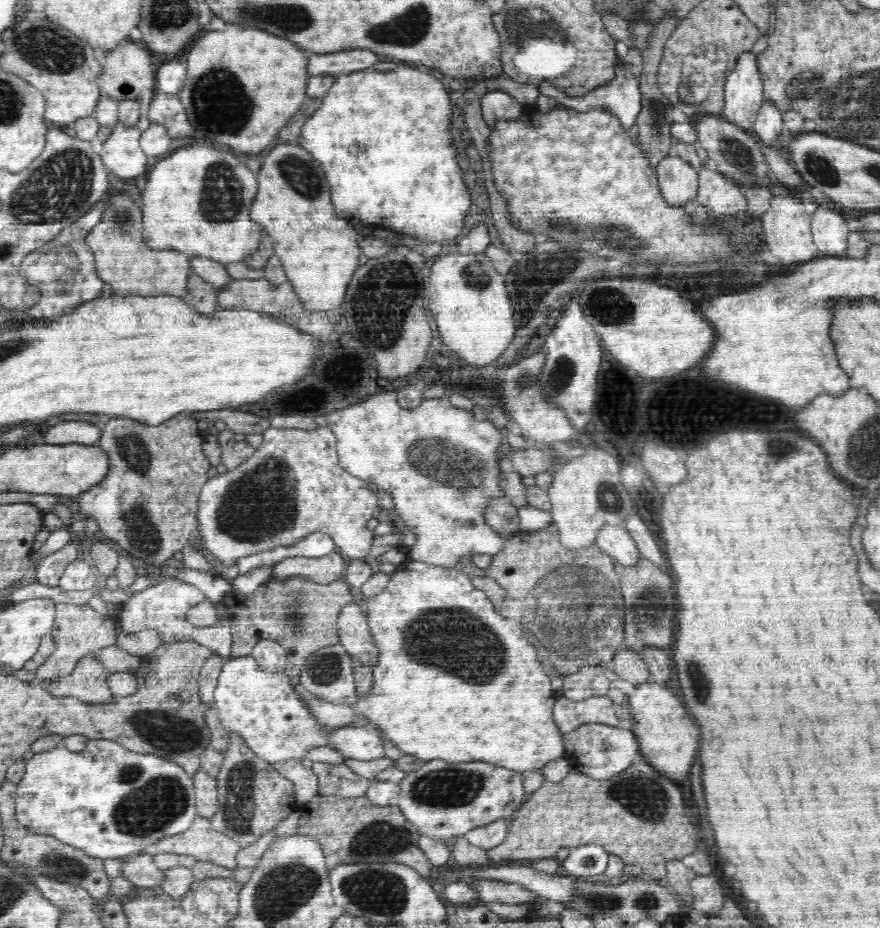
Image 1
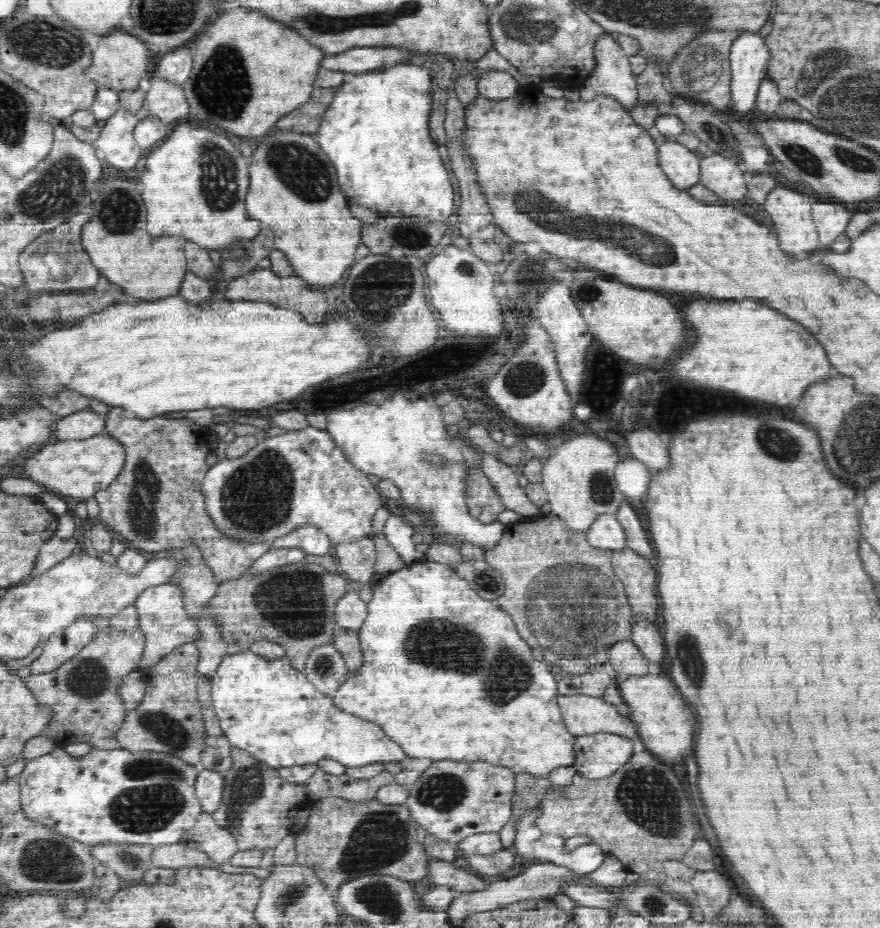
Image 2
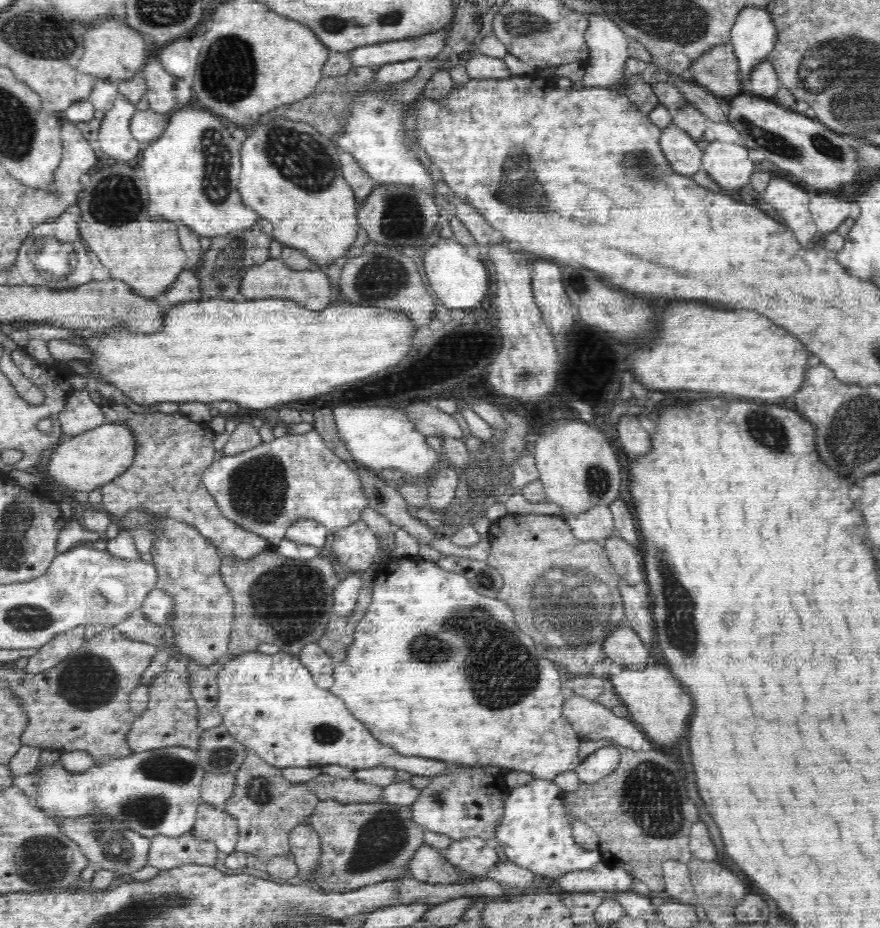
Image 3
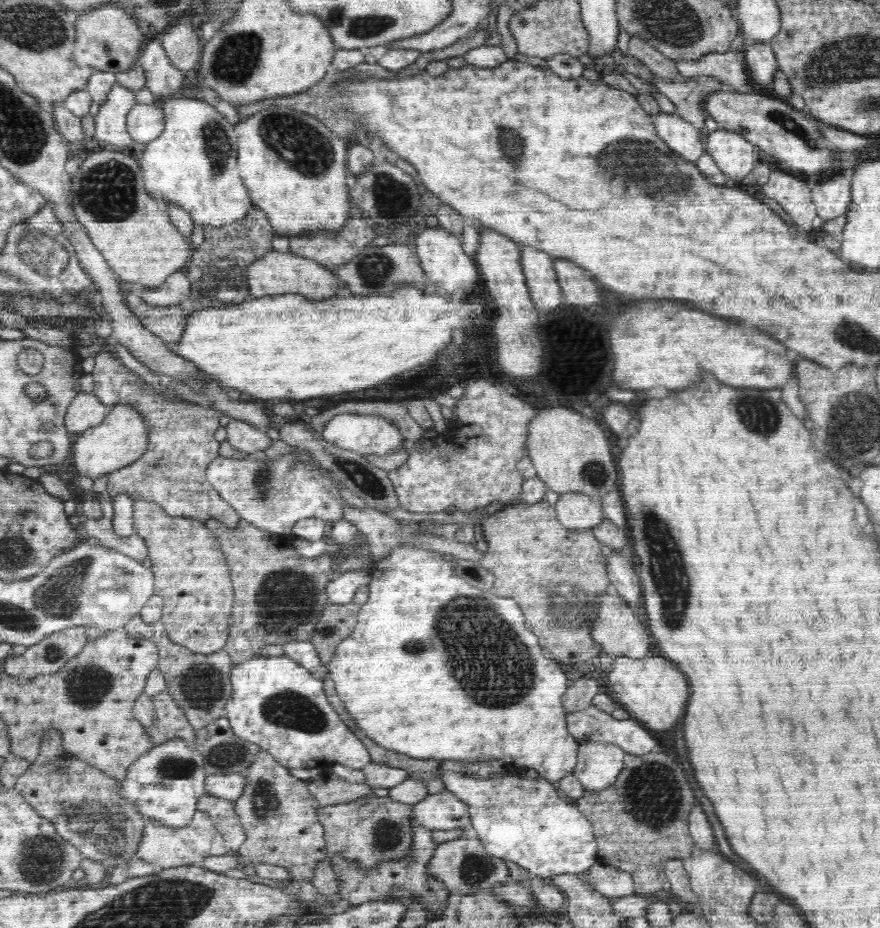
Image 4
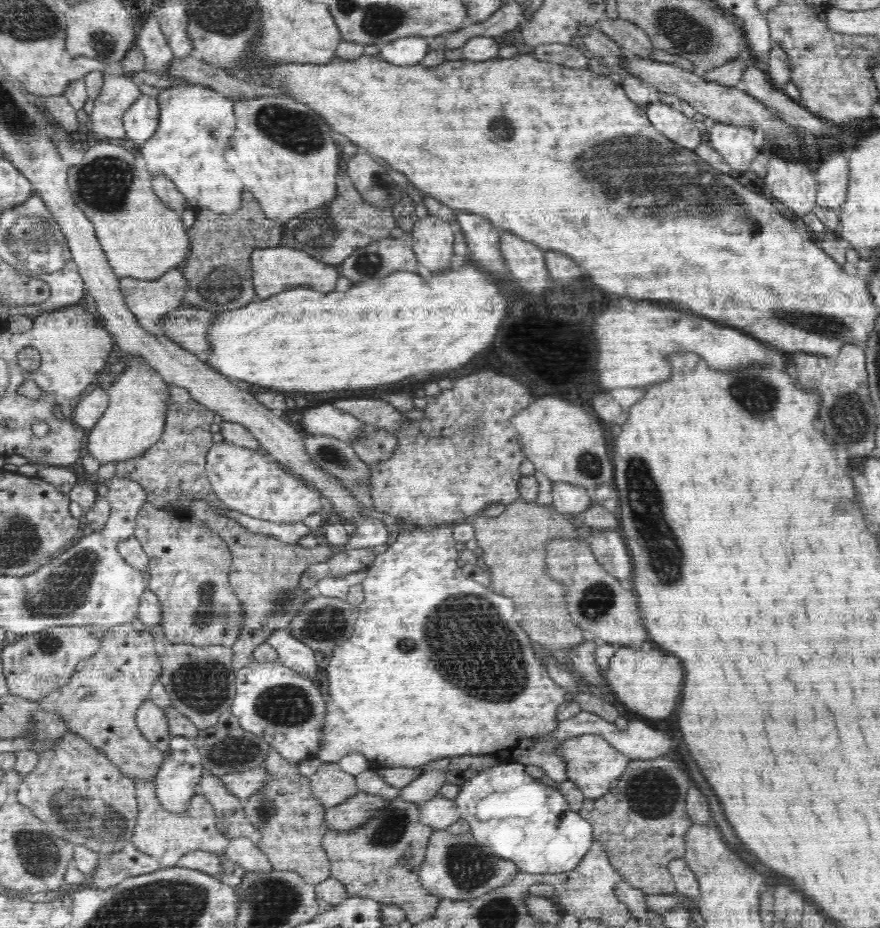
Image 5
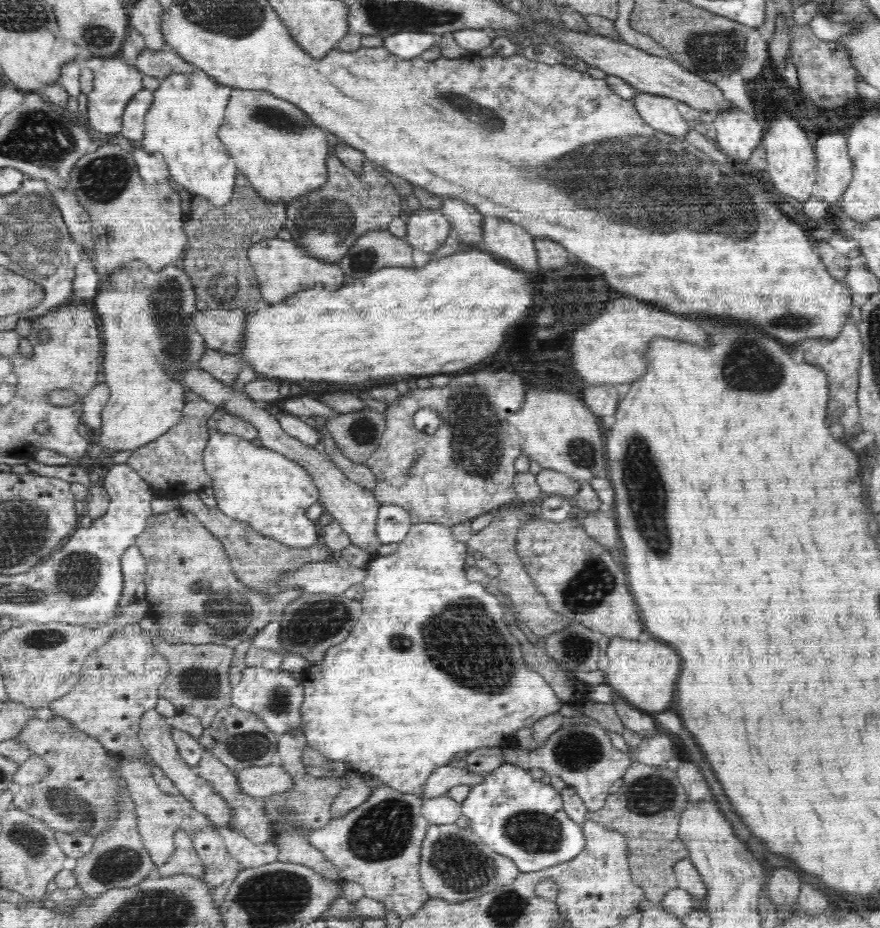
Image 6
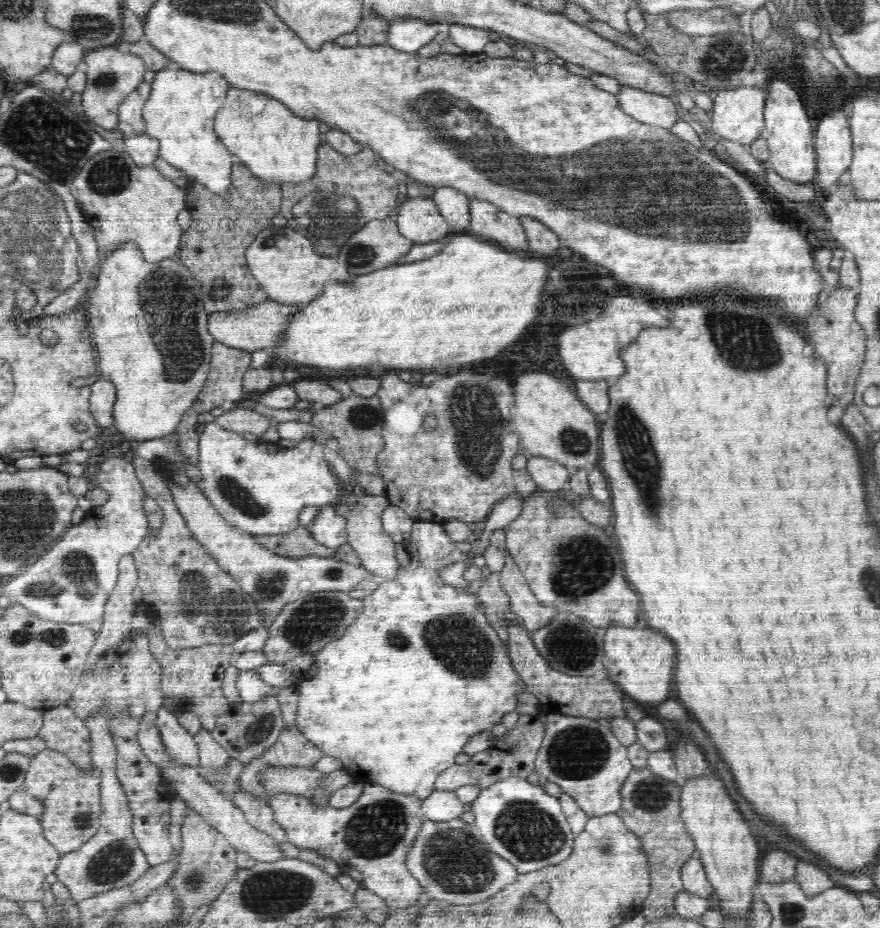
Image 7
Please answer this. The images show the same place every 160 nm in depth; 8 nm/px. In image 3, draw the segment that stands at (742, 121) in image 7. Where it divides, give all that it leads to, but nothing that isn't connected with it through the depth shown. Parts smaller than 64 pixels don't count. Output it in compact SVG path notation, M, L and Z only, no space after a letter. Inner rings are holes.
M720 142L703 144L702 169L728 190L749 188L750 177L759 169L748 157L744 144Z

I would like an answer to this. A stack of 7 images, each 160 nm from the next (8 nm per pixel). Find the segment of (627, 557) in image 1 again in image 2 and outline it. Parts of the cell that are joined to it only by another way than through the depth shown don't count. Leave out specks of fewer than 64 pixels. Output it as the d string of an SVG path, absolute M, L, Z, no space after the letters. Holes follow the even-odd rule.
M601 514L585 535L590 546L596 549L612 552L626 548L625 532L615 515Z

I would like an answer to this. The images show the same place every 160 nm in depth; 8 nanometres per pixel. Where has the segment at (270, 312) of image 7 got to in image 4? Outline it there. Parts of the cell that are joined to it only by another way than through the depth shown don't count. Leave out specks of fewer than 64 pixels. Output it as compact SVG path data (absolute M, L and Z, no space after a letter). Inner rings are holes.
M128 294L125 304L146 330L156 334L166 344L178 343L182 339L189 313L180 305L152 307L144 299L140 300L136 294Z

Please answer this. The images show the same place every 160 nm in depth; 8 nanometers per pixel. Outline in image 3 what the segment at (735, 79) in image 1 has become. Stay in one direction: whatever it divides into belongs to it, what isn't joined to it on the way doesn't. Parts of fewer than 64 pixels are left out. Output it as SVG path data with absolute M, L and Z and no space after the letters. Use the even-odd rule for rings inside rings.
M748 5L738 13L730 44L734 47L741 82L749 80L757 66L768 58L776 46L777 36L774 19L767 9Z

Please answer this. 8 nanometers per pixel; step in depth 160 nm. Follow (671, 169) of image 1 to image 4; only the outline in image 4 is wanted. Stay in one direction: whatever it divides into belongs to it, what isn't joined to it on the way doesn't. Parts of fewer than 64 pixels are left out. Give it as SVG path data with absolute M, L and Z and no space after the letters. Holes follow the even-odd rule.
M660 111L656 116L653 117L653 123L658 133L658 136L682 159L695 163L702 154L704 154L704 131L696 129L692 123L682 119L680 115L674 113L669 114Z

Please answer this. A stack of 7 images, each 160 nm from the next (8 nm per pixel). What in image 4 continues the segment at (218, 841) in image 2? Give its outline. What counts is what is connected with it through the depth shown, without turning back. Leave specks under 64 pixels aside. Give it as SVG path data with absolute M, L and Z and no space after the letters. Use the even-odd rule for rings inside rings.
M206 793L198 799L197 810L211 817L228 852L236 853L246 840L246 831L235 812L234 802Z

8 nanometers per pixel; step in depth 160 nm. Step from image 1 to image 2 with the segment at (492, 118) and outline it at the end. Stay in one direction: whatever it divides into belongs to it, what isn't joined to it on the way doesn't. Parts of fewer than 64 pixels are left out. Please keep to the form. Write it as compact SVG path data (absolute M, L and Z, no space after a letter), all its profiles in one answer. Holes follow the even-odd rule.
M475 70L472 76L476 76L479 94L490 101L508 100L520 87L512 74L507 74L502 70L480 73Z

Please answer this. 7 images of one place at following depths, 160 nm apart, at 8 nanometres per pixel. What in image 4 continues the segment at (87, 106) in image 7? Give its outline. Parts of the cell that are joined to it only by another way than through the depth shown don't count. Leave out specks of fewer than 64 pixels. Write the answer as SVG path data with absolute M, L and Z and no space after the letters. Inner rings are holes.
M120 85L111 86L106 100L99 106L95 118L94 140L98 144L114 144L114 146L130 146L133 138L127 131L127 116L136 104L135 92Z

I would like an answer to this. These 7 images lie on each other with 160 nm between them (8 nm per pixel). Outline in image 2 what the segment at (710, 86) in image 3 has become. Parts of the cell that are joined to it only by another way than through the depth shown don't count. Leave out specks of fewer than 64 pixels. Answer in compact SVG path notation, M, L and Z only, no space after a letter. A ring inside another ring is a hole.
M706 30L691 39L678 54L670 60L664 79L666 90L678 98L698 103L698 106L712 107L712 110L729 110L732 107L730 96L730 47L744 30Z

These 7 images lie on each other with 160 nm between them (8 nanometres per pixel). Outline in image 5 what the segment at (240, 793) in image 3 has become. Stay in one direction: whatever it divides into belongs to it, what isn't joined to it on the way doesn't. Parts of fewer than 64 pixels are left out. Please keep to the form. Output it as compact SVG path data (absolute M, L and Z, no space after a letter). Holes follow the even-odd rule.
M272 748L267 755L262 768L267 771L271 780L258 793L244 800L244 808L248 821L258 832L262 833L262 838L256 843L258 849L266 854L270 859L274 869L278 871L294 871L298 873L307 884L318 885L331 878L331 864L321 840L328 832L325 818L325 808L314 794L311 788L311 778L302 776L299 772L299 764L287 762L277 751Z

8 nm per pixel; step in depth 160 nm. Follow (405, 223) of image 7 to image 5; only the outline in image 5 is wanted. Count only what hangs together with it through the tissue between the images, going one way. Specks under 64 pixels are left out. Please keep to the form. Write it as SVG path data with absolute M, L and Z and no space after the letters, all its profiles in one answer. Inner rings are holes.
M428 216L418 219L412 229L412 246L417 259L431 272L453 269L455 225L452 222Z

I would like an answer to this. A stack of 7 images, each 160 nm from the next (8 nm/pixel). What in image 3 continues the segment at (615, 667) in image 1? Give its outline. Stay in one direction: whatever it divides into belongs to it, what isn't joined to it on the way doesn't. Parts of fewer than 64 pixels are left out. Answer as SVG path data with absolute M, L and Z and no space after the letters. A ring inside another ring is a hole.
M630 625L610 633L602 648L610 660L632 670L642 670L651 662L649 646L644 644Z

